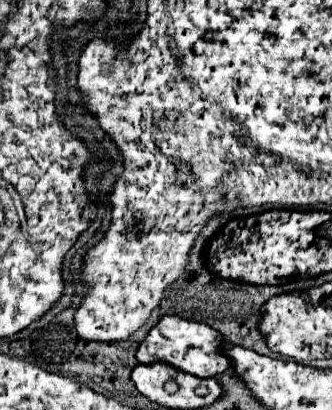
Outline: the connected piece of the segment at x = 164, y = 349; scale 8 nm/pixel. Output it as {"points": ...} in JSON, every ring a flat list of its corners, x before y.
{"points":[[162,316,158,324,152,326,144,342,138,346,136,360,142,364,166,362,180,372,186,372,198,378,212,378,230,368,230,360,220,350,222,340,224,340,222,334,206,326,204,322,192,322,178,316]]}

